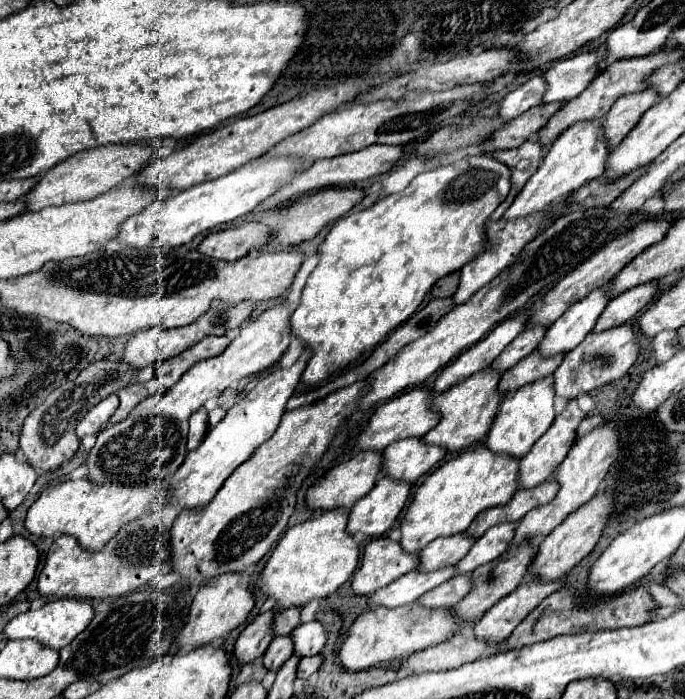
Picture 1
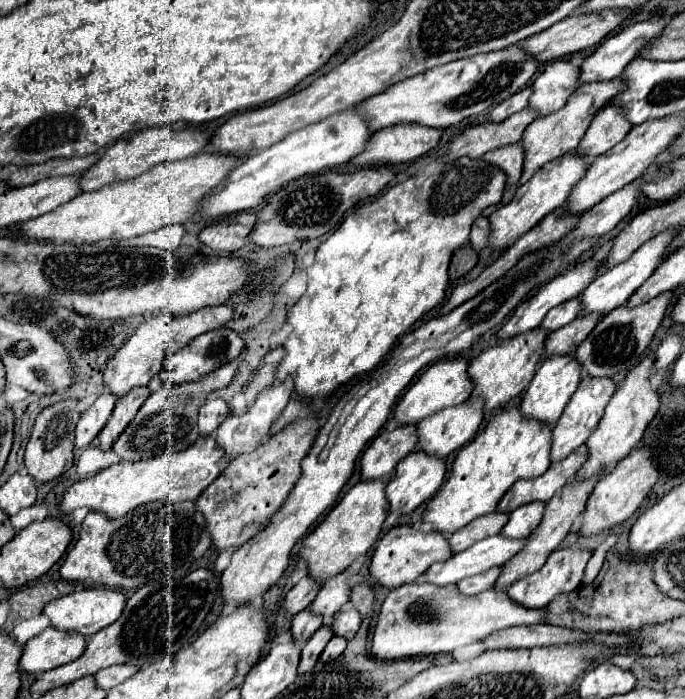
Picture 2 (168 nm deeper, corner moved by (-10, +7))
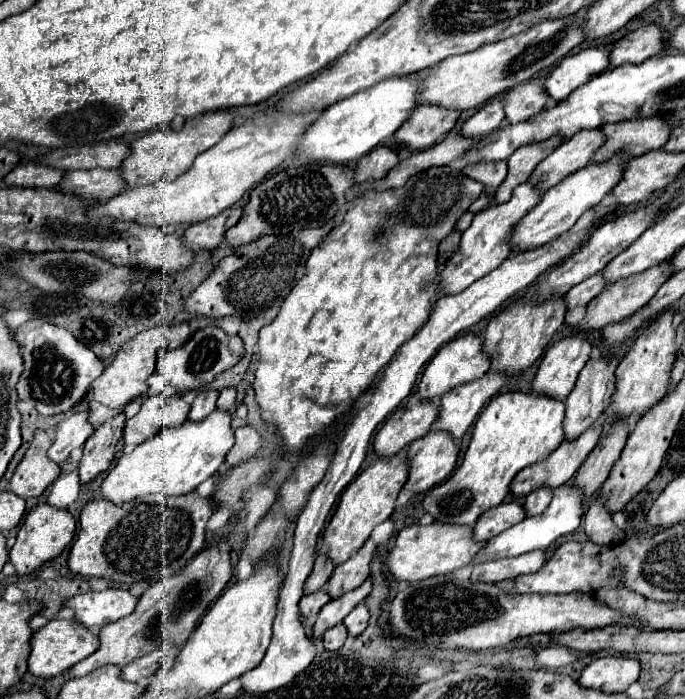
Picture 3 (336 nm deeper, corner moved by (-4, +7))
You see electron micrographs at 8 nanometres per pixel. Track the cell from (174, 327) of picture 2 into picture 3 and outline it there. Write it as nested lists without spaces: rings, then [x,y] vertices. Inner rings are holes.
[[[181,322],[169,326],[155,326],[151,330],[137,334],[133,340],[125,342],[117,352],[115,362],[107,366],[107,370],[91,384],[93,396],[89,398],[89,422],[93,424],[93,428],[99,428],[109,418],[121,414],[129,402],[143,396],[147,392],[145,380],[155,372],[159,350],[171,350],[185,344],[193,336],[193,332],[195,328],[191,328],[187,322]]]

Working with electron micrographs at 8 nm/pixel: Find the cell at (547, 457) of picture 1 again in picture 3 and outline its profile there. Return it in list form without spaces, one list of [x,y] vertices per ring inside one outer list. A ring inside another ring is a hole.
[[[589,360],[587,366],[581,370],[573,392],[565,398],[565,406],[567,406],[565,422],[563,422],[565,438],[569,438],[569,440],[577,438],[581,432],[591,428],[597,422],[597,418],[607,410],[607,406],[611,402],[611,396],[615,394],[615,368],[617,368],[615,360],[613,362]]]

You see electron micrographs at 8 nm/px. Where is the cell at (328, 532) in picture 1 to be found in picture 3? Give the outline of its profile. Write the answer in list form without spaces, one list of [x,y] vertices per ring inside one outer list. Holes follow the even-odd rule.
[[[405,448],[395,456],[377,458],[345,488],[345,492],[339,498],[337,510],[323,534],[323,542],[329,546],[329,558],[335,564],[341,564],[347,558],[351,558],[371,536],[373,528],[393,514],[397,494],[407,482],[407,472],[409,472],[409,460],[407,460],[407,448]]]

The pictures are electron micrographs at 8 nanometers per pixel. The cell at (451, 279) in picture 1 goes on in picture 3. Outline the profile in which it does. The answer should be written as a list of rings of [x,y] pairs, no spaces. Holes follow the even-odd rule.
[[[453,230],[441,244],[439,244],[439,264],[443,264],[459,246],[459,240],[461,240],[461,232],[459,230]]]

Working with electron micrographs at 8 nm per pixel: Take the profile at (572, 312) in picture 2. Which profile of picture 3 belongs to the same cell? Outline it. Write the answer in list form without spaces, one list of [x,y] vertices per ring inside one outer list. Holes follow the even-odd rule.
[[[601,272],[589,276],[585,282],[573,286],[567,294],[565,294],[565,302],[567,302],[567,308],[575,308],[579,304],[587,304],[589,300],[593,300],[601,290],[605,288],[605,278],[601,278]]]

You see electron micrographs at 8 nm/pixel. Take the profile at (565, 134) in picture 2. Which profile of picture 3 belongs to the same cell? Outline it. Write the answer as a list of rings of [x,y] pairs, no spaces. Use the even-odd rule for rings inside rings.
[[[551,136],[551,138],[543,140],[543,142],[521,146],[515,154],[511,154],[511,156],[507,158],[507,166],[509,166],[507,178],[505,178],[505,182],[497,188],[495,198],[491,200],[489,206],[507,202],[507,200],[511,198],[511,192],[513,192],[519,184],[527,182],[527,178],[529,178],[529,174],[535,170],[535,166],[537,166],[543,158],[547,158],[547,156],[549,156],[557,146],[561,146],[561,144],[563,144],[563,138]]]

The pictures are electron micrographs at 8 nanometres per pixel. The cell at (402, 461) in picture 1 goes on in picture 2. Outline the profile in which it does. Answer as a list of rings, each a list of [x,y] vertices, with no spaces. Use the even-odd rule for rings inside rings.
[[[467,400],[417,424],[417,452],[445,458],[469,442],[483,420],[483,402]]]

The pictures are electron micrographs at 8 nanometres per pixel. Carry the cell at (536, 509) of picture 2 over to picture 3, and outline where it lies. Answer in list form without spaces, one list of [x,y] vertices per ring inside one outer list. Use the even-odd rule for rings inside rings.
[[[545,486],[533,490],[533,494],[529,494],[529,496],[527,496],[527,502],[525,502],[527,516],[537,516],[537,514],[541,514],[541,512],[549,506],[551,496],[553,496],[553,490],[549,490],[549,488],[545,488]]]

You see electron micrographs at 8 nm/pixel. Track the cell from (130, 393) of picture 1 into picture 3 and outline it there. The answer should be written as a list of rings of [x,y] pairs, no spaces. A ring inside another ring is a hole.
[[[119,414],[99,426],[91,438],[83,446],[83,458],[79,464],[79,482],[87,484],[95,480],[99,474],[103,474],[113,458],[115,458],[115,446],[123,438],[123,426],[125,426],[125,416]]]

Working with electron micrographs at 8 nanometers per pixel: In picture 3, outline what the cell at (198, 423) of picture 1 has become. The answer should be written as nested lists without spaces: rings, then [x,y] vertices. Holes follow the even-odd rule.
[[[203,390],[197,394],[197,398],[191,404],[191,412],[189,412],[189,420],[203,420],[207,418],[213,410],[215,410],[215,400],[217,400],[219,392],[217,390]]]

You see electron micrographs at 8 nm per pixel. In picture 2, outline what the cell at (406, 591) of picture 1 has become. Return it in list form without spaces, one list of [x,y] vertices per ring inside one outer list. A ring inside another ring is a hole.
[[[491,536],[469,550],[453,554],[449,560],[435,562],[427,568],[427,572],[419,578],[421,582],[435,582],[437,586],[447,586],[451,582],[459,582],[467,576],[481,574],[493,566],[505,564],[511,556],[515,556],[527,540],[509,540],[503,536]]]

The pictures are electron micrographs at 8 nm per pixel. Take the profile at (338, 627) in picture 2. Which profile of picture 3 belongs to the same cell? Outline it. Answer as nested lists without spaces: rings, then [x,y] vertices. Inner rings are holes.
[[[361,602],[361,606],[357,606],[357,610],[351,610],[351,612],[345,616],[343,622],[345,622],[349,634],[359,636],[359,634],[367,628],[367,624],[369,624],[369,610],[367,610],[367,606]]]

